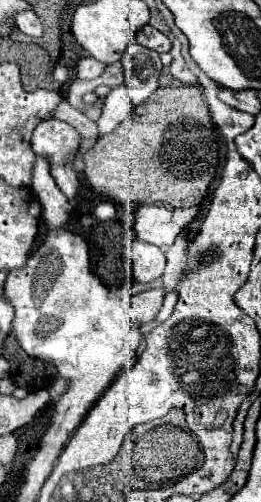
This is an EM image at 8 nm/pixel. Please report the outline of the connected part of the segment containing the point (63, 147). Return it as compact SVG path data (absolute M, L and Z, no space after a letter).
M60 119L42 121L32 133L32 149L36 155L46 157L50 173L60 185L60 191L72 199L76 195L78 177L74 171L74 155L80 149L80 135L76 129Z

